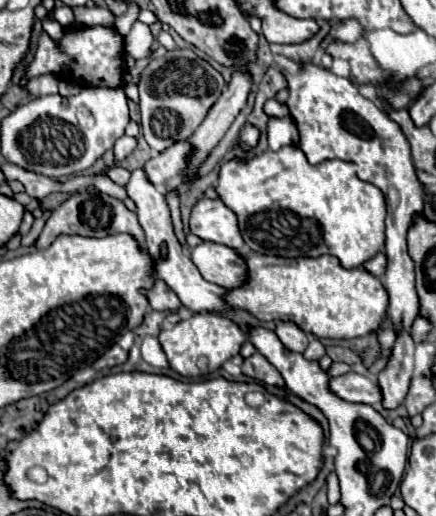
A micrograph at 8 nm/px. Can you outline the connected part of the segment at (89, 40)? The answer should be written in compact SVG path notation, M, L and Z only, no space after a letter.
M67 26L63 36L55 42L47 32L41 32L33 62L25 68L25 76L19 86L27 88L31 78L53 74L67 82L85 88L123 88L125 80L125 38L113 26Z

